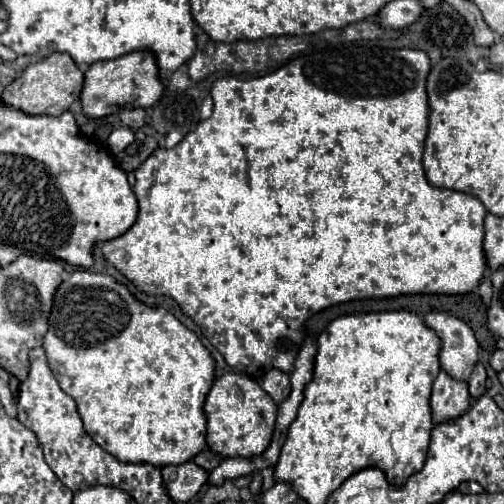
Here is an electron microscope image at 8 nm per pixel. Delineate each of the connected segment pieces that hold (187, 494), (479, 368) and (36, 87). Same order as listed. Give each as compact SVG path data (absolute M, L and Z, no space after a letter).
M187 461L181 465L165 465L163 479L171 499L177 503L185 503L195 497L195 493L207 481L207 471L193 461Z
M477 363L477 365L475 365L475 369L473 369L471 379L467 381L471 399L477 399L477 397L483 397L483 395L485 395L485 379L487 379L485 369L483 369L483 365L481 365L481 363Z
M53 53L47 59L29 65L19 77L15 77L1 93L3 105L21 109L29 115L51 115L57 117L79 99L83 89L83 71L73 63L67 53Z

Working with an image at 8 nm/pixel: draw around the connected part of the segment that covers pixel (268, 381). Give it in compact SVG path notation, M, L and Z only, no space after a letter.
M271 369L265 377L263 377L263 389L273 397L275 403L281 403L289 397L291 391L291 383L289 383L289 373L283 373L279 369Z

